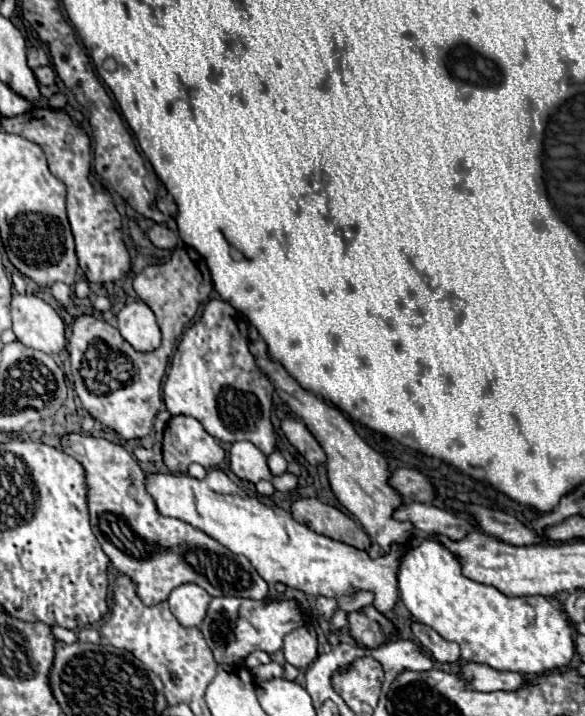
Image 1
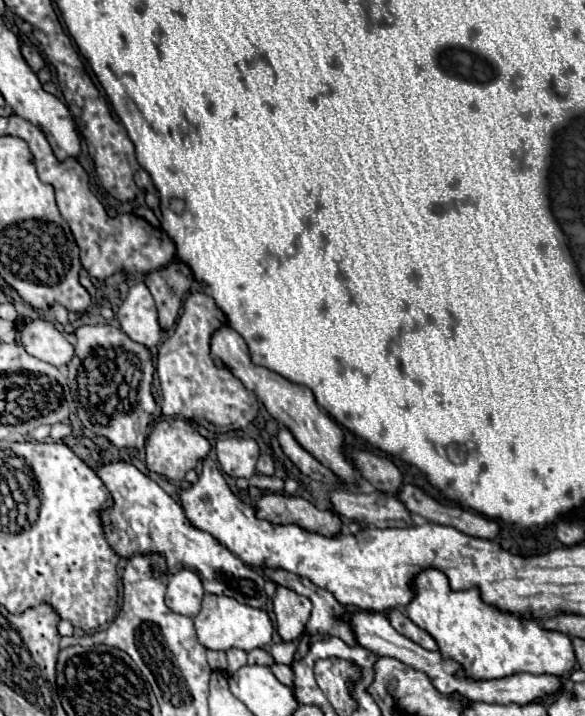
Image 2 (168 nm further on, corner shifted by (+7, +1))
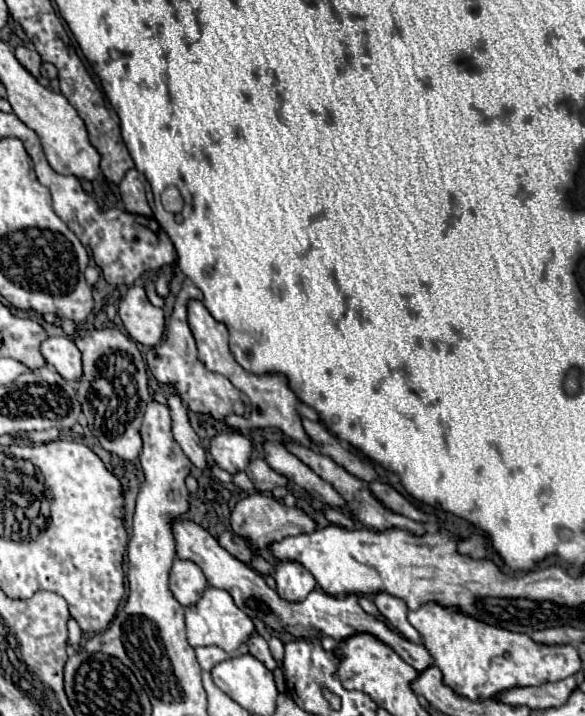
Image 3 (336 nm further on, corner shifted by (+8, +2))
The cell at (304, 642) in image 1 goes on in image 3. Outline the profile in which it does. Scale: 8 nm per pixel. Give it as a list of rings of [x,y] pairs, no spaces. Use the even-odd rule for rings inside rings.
[[[277,562],[273,578],[281,598],[293,602],[303,600],[315,588],[315,578],[299,562]]]

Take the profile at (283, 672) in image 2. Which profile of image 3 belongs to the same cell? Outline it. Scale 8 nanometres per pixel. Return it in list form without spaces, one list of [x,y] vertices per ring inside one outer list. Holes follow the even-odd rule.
[[[255,632],[255,634],[249,636],[247,646],[249,646],[249,654],[255,656],[259,662],[263,662],[263,664],[273,672],[275,684],[277,684],[279,692],[285,692],[285,676],[283,676],[281,664],[273,660],[273,656],[271,656],[271,652],[269,652],[269,646],[267,646],[267,640],[265,640],[261,634]]]

